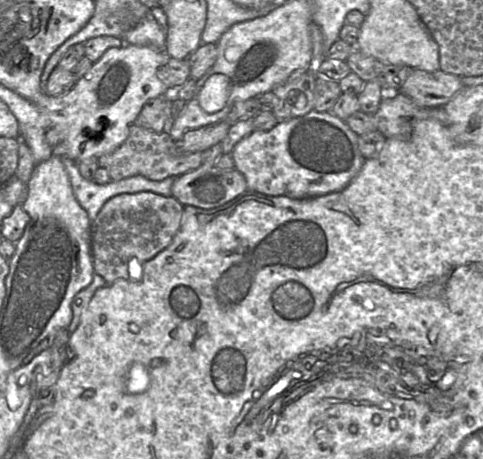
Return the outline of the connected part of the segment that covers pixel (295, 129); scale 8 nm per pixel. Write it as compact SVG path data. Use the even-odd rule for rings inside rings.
M314 109L304 116L279 122L268 131L252 131L235 145L230 155L235 169L245 177L247 191L293 199L344 189L365 161L358 148L358 135L331 112Z

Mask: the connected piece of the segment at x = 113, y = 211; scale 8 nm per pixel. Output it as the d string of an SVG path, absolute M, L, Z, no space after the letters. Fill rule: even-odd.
M142 191L110 198L91 222L91 247L94 272L107 284L119 279L137 280L143 263L166 248L180 228L183 205L173 196Z

